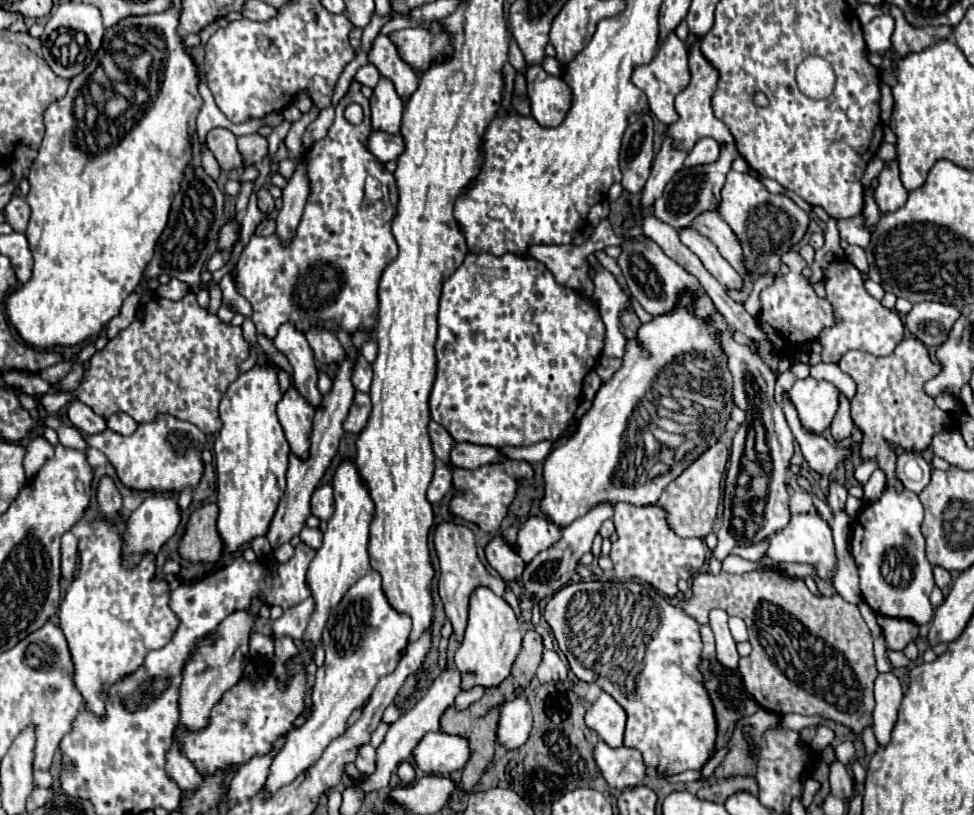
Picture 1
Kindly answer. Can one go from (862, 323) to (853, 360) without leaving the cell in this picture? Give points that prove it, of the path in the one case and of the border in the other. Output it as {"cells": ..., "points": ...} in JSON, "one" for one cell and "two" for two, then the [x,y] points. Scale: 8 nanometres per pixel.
{"cells":"two","points":[[838,364],[848,351],[853,350],[863,351],[865,354],[869,354],[869,356],[888,356],[894,351],[896,345],[906,337]]}

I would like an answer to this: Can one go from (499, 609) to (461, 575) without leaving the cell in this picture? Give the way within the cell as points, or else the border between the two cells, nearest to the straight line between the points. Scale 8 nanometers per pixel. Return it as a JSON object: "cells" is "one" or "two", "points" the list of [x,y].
{"cells":"two","points":[[460,644],[463,641],[468,620],[469,598],[474,589],[477,589],[480,585],[490,586],[495,590],[496,595],[503,597]]}

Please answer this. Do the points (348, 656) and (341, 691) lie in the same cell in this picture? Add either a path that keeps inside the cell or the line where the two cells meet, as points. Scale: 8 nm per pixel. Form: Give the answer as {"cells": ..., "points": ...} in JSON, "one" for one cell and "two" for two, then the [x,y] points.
{"cells":"one","points":[[336,683]]}

